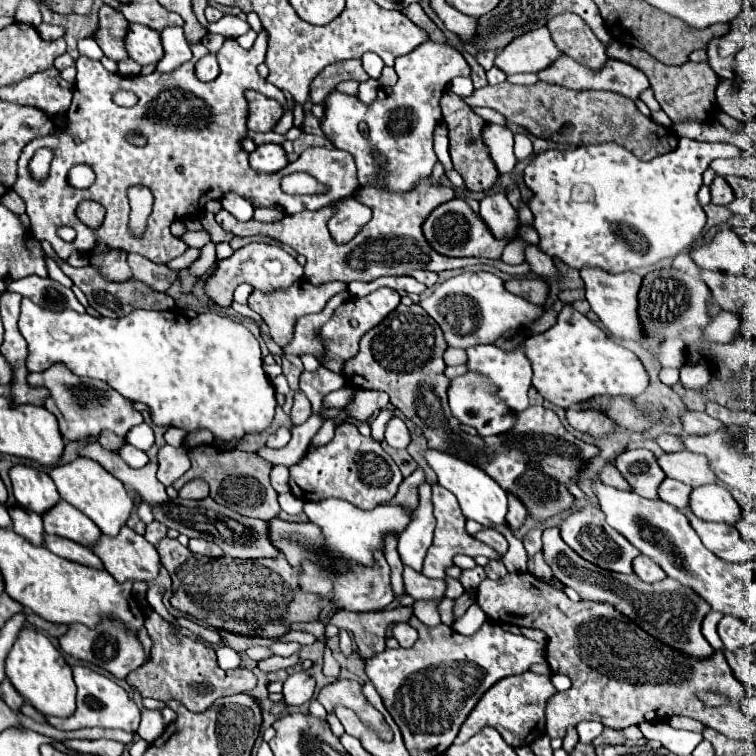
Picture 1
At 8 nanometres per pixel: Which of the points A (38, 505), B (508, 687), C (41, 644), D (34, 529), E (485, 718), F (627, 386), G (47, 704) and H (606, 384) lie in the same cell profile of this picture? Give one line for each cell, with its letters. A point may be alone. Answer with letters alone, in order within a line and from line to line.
A
B E
C G
D
F H

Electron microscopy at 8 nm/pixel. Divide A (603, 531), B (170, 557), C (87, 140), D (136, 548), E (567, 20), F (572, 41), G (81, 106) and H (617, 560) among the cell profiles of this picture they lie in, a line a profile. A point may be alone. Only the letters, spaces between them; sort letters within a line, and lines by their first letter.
A H
B
C G
D
E F

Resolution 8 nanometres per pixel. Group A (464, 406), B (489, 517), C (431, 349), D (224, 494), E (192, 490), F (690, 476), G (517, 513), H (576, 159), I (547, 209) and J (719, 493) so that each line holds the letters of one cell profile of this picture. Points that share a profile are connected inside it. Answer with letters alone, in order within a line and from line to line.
A
B
C
D
E
F
G
H I
J

